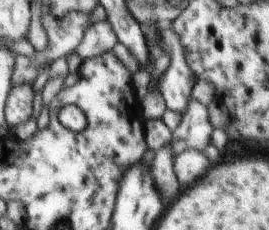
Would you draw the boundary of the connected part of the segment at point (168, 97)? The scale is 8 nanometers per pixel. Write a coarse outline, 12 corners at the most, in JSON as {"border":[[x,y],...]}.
{"border":[[161,25],[171,64],[157,81],[166,108],[183,115],[197,78],[179,37]]}

